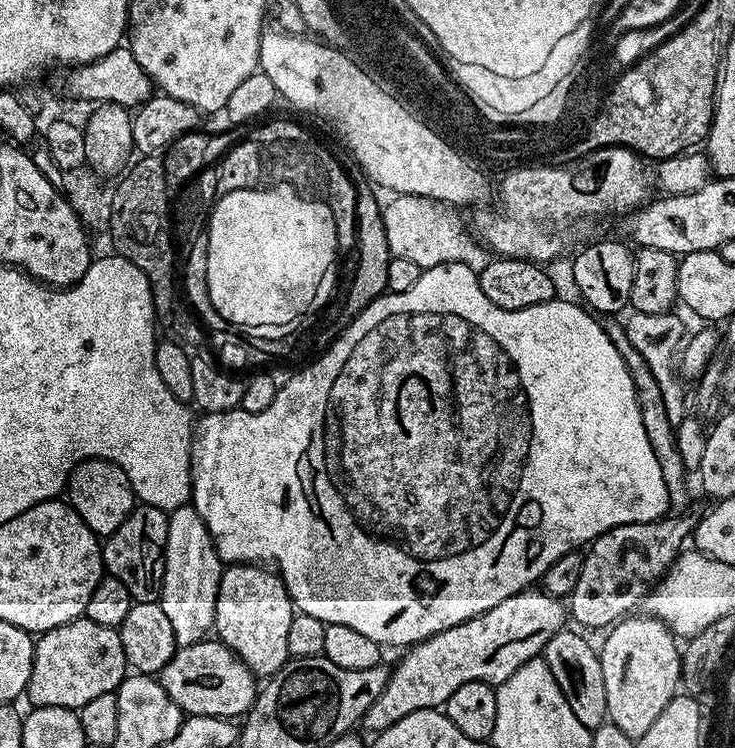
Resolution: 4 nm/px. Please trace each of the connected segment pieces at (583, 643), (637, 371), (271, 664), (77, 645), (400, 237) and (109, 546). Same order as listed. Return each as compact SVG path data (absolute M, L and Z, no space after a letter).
M570 628L561 629L550 638L542 658L550 666L551 673L554 674L555 681L558 682L578 722L586 726L589 732L593 732L607 721L606 680L603 677L599 651L582 636L583 633L576 632Z
M609 327L608 337L614 342L618 354L622 354L622 358L634 378L636 397L642 410L642 426L646 426L646 438L650 438L650 450L654 450L654 458L658 458L658 466L662 466L662 478L668 487L671 503L673 505L684 504L688 500L687 494L684 493L684 456L680 453L679 442L676 441L677 429L670 426L662 390L658 390L658 382L654 378L654 374L650 374L650 366L646 366L642 354L638 354L638 350L634 350L634 346L630 346L627 331L623 327Z
M229 564L220 573L214 632L257 678L275 675L289 660L286 637L294 605L284 580L271 567Z
M87 618L72 620L35 637L26 700L29 700L32 708L62 706L78 710L93 698L115 692L128 671L122 638L117 629L98 626L98 622Z
M425 196L391 197L392 201L383 205L386 222L386 242L393 256L407 258L418 262L421 270L433 268L439 264L461 264L470 266L470 270L479 273L487 266L490 252L475 235L468 233L464 220L457 209L445 206L437 201L428 200Z
M140 504L133 508L132 512L114 530L112 536L107 537L102 544L102 555L107 575L118 578L126 590L130 590L133 601L136 602L156 602L159 601L162 590L162 578L164 577L164 551L166 550L166 530L168 529L168 512L162 508L155 508L149 504Z

